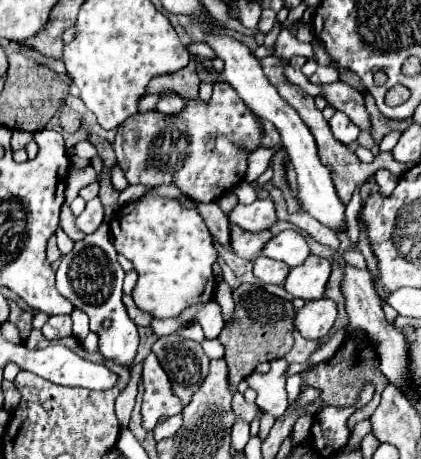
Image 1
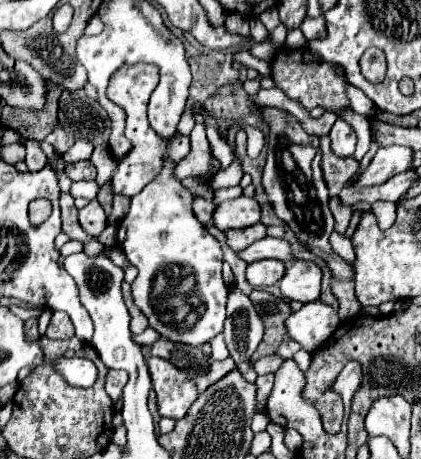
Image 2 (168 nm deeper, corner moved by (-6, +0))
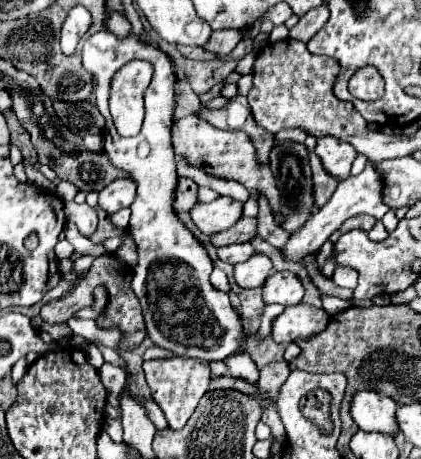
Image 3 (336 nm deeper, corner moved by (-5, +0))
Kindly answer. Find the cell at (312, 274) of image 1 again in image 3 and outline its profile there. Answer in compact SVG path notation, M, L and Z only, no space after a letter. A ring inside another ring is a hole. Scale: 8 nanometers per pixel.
M291 271L273 273L263 285L265 303L281 303L281 305L297 305L305 297L303 281Z

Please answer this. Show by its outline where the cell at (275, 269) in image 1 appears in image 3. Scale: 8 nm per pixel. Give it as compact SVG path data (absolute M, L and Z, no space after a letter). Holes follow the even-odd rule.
M253 255L249 261L235 265L235 281L241 287L261 287L273 271L273 263L265 255Z

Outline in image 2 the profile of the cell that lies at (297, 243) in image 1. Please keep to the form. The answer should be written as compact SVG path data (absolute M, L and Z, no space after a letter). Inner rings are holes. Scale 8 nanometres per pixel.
M264 237L262 241L256 241L254 245L242 249L242 253L236 253L240 259L246 263L254 263L260 259L280 259L280 261L294 261L290 245L284 239L274 239L274 237Z

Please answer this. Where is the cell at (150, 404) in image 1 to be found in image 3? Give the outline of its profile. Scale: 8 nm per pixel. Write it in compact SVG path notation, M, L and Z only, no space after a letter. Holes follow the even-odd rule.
M171 357L171 359L153 359L143 363L145 377L151 389L151 395L155 403L163 409L167 423L171 429L181 429L185 427L187 419L195 411L199 399L205 395L209 387L209 377L211 369L207 363L201 363L199 359L189 359L189 357Z

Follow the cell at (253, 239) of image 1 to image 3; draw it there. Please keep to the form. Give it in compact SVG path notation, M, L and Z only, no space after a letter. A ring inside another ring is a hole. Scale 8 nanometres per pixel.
M241 217L241 221L237 221L237 225L233 225L233 229L211 235L211 243L219 249L219 247L233 245L233 243L247 243L255 235L257 235L257 219L255 217Z

